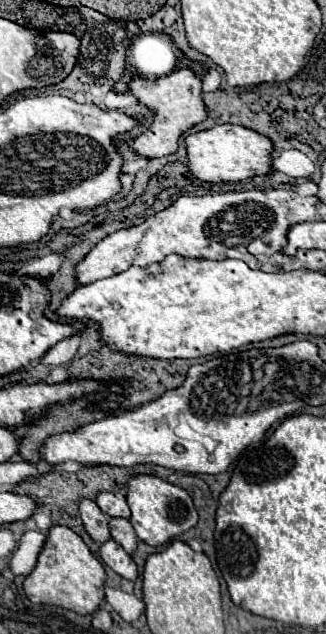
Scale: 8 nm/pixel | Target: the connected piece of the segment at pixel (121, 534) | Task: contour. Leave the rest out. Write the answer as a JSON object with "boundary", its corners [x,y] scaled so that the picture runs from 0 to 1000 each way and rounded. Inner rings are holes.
{"boundary":[[[334,819],[334,834],[340,847],[402,875],[420,866],[420,844],[396,819]]]}

